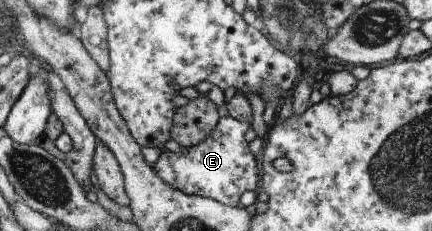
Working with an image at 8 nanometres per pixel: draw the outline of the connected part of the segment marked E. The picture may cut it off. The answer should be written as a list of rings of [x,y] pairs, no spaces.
[[[229,116],[221,117],[209,136],[198,145],[180,152],[163,150],[152,166],[155,174],[185,194],[209,197],[224,205],[237,207],[243,192],[258,191],[260,186],[261,174],[257,171],[257,160],[246,141],[249,128],[251,123],[242,123]]]

